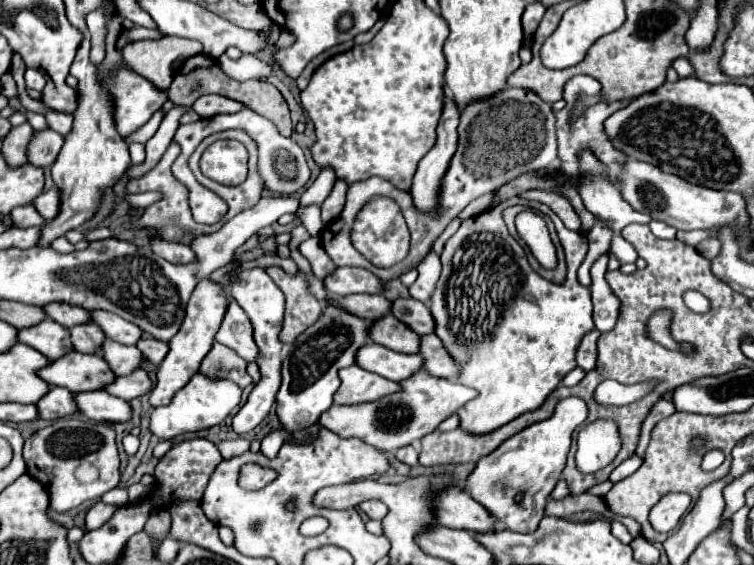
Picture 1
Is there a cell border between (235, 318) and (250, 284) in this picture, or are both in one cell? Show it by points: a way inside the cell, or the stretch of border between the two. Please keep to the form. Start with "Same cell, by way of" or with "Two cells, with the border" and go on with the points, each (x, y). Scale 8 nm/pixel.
Two cells, with the border (230, 298), (234, 299), (237, 302), (237, 305), (246, 313), (246, 316), (248, 316), (250, 322), (252, 323), (254, 342), (258, 347), (255, 362)

